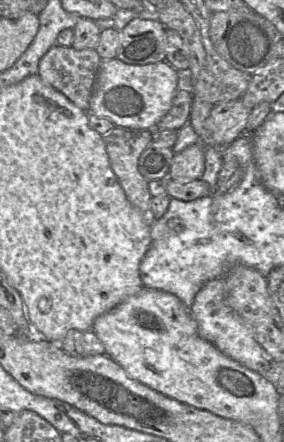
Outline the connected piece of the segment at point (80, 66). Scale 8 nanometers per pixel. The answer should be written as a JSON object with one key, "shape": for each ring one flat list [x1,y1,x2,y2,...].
{"shape":[[53,46,40,60,40,78,65,95,74,105,85,112,90,111,91,98,102,59,95,49,75,50,72,47]]}

